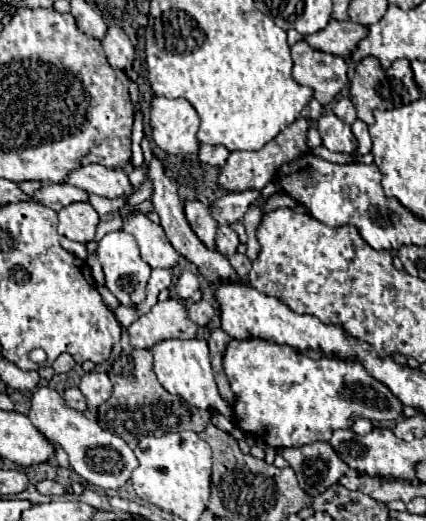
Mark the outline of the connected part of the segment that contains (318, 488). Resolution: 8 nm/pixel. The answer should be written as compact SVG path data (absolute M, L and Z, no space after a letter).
M314 442L302 448L278 448L278 454L292 466L300 488L310 498L324 494L350 470L328 442Z

